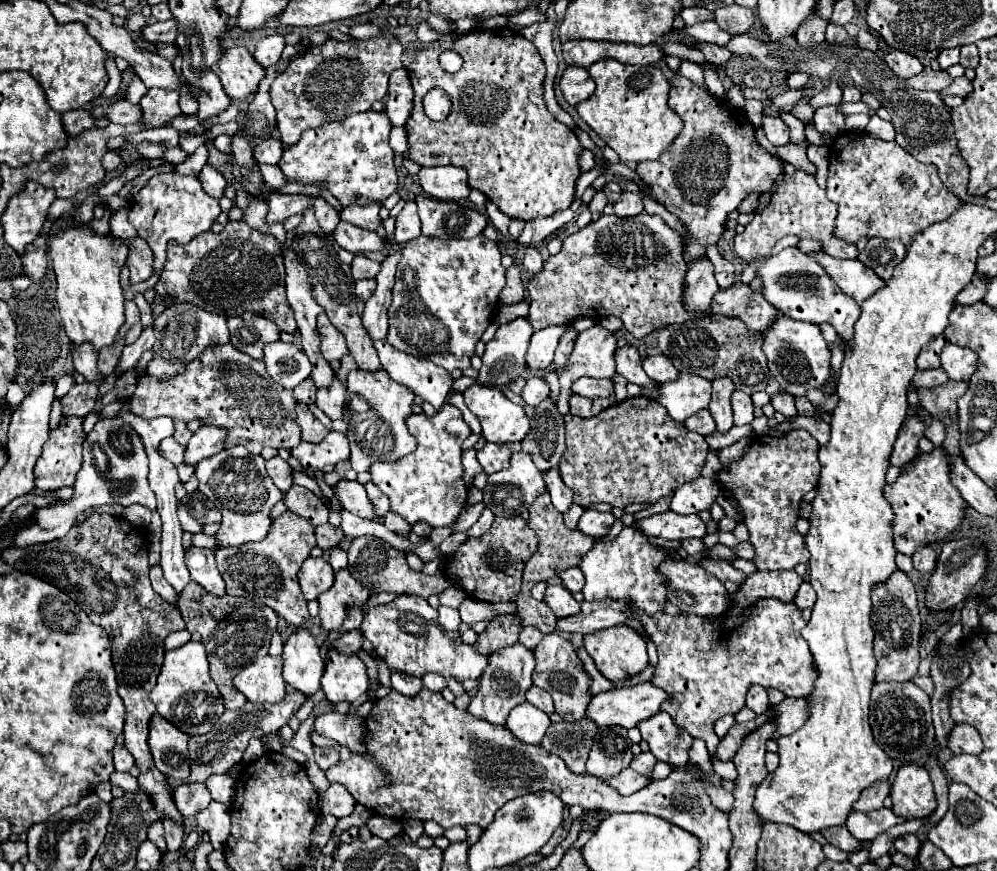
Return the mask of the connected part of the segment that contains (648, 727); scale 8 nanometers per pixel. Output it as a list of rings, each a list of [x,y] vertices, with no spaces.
[[[659,712],[659,714],[639,722],[637,728],[657,760],[669,762],[671,766],[687,764],[693,736],[687,730],[681,730],[669,718],[667,712]]]

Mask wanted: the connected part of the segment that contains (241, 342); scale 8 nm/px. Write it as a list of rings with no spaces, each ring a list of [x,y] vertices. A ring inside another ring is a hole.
[[[243,314],[239,318],[229,318],[231,344],[249,354],[251,358],[263,358],[263,346],[277,342],[281,332],[273,322],[267,322],[259,314]]]

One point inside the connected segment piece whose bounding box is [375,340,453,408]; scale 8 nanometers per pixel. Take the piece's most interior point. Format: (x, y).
(430, 382)

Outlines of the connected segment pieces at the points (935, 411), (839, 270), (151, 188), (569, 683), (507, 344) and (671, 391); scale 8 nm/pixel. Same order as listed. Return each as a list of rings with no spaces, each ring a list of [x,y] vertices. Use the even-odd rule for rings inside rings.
[[[949,380],[947,384],[941,386],[941,394],[935,394],[929,388],[919,388],[915,390],[919,394],[919,404],[927,408],[935,418],[945,422],[947,426],[947,438],[943,442],[945,450],[949,450],[955,456],[961,456],[959,448],[959,414],[957,414],[957,398],[967,392],[967,382],[953,382]]]
[[[813,252],[813,258],[827,270],[827,274],[831,274],[831,278],[835,278],[839,288],[859,304],[885,286],[885,280],[879,278],[871,268],[863,266],[859,260],[831,258],[823,252]]]
[[[157,174],[153,176],[143,190],[131,200],[129,222],[135,226],[137,236],[143,236],[155,254],[155,272],[165,264],[165,248],[169,240],[177,240],[185,244],[193,236],[207,232],[215,218],[221,214],[219,202],[203,192],[201,182],[195,176],[179,176],[179,174]]]
[[[557,632],[549,634],[549,642],[553,644],[541,644],[541,646],[553,646],[553,648],[541,648],[541,662],[539,662],[539,672],[533,672],[533,684],[547,690],[551,696],[553,696],[553,702],[555,702],[555,712],[559,712],[563,716],[563,720],[567,722],[573,722],[573,720],[579,720],[585,716],[585,710],[587,710],[587,704],[591,700],[591,696],[587,694],[589,690],[589,678],[583,670],[583,664],[581,664],[581,658],[577,656],[573,644],[565,638],[561,638]],[[569,648],[569,664],[567,664],[567,654],[561,652]]]
[[[515,318],[503,324],[485,348],[477,384],[501,388],[521,376],[525,370],[525,352],[531,334],[533,330],[525,318]]]
[[[681,372],[677,380],[667,382],[659,388],[657,402],[667,408],[673,420],[685,422],[689,416],[709,406],[711,390],[713,388],[709,380],[689,372]]]

